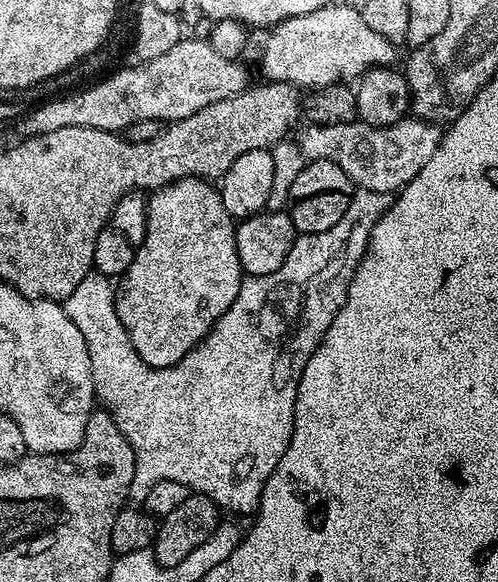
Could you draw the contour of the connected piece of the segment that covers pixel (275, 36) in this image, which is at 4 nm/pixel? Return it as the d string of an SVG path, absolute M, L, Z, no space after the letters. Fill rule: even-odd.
M341 2L283 20L269 31L268 36L265 52L258 59L258 66L264 71L263 79L294 84L304 90L352 82L372 68L386 68L397 63L397 45L386 42L370 30L370 26L362 22L359 7L347 8Z

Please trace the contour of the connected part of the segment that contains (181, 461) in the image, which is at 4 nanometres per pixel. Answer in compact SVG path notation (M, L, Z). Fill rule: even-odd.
M356 188L346 214L330 230L297 235L290 254L286 254L286 262L274 274L244 276L238 298L230 302L230 310L173 368L152 368L138 358L138 350L134 350L130 334L126 334L126 326L118 318L116 288L109 277L90 274L82 278L62 307L70 322L82 330L82 338L86 338L97 401L114 418L134 450L136 465L130 493L131 499L136 499L133 501L143 502L158 482L178 482L193 493L208 496L221 510L229 508L232 512L252 514L259 509L262 490L290 446L302 370L330 322L342 310L356 267L368 251L372 227L386 214L393 199L391 192Z

